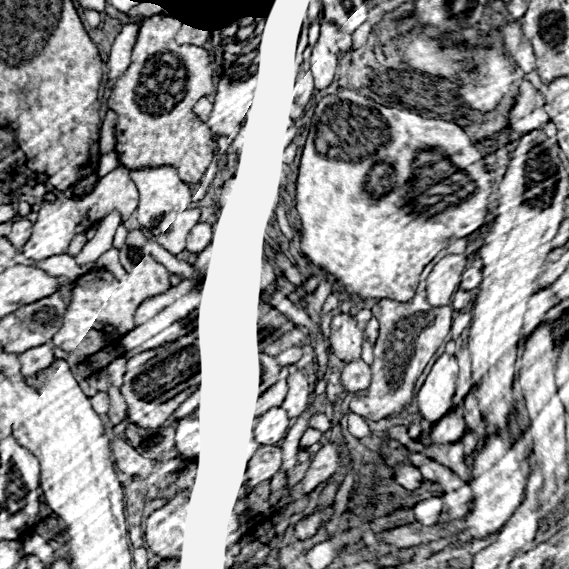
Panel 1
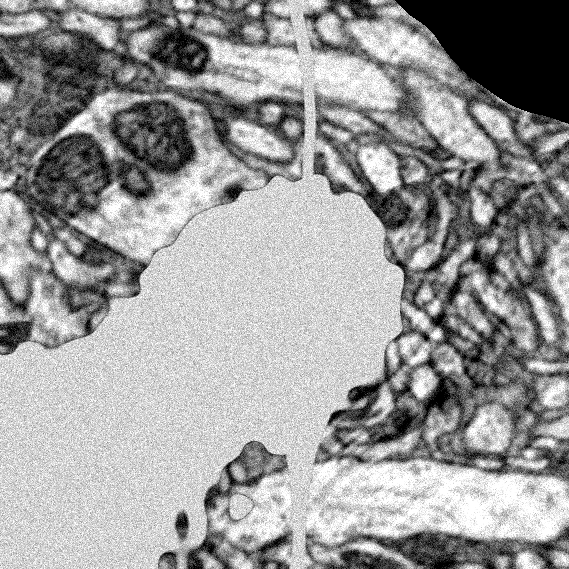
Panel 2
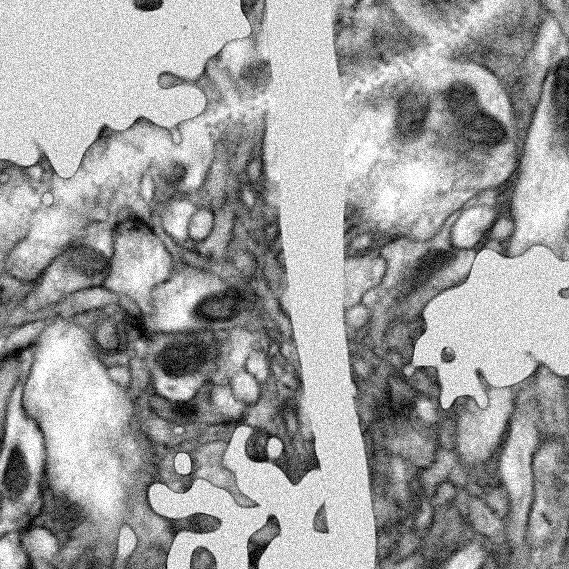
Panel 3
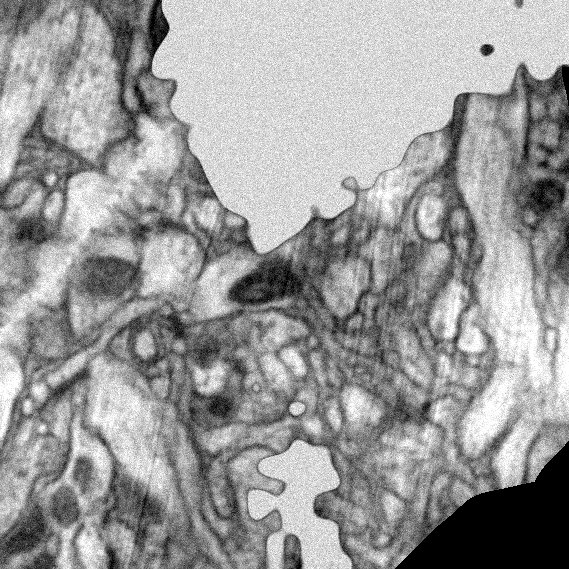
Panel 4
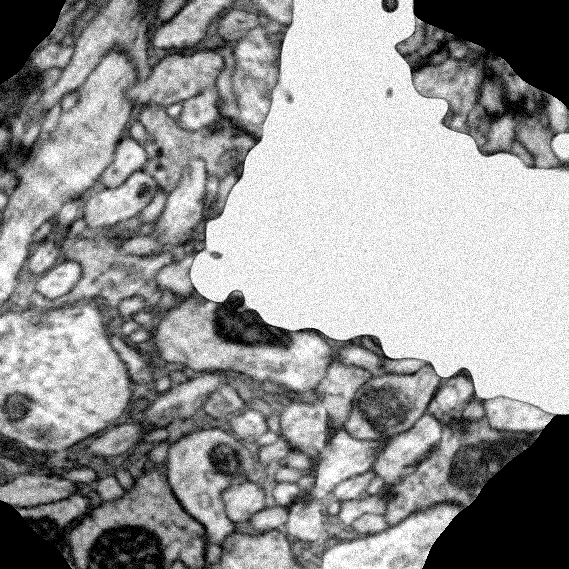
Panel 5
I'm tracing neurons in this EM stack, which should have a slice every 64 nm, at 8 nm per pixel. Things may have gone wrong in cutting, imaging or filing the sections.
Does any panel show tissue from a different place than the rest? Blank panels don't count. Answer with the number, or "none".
none

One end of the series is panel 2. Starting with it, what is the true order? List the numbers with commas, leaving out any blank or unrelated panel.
2, 1, 3, 4, 5

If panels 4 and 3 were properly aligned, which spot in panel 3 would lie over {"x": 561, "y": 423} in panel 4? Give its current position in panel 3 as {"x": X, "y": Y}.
{"x": 556, "y": 438}

